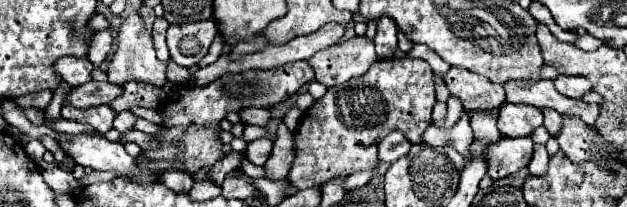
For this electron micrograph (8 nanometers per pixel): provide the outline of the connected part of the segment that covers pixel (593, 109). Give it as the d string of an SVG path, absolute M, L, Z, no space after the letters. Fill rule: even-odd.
M540 79L534 83L518 83L506 81L502 83L506 89L508 103L528 103L534 107L552 107L562 115L578 115L586 125L594 125L598 117L598 105L588 105L582 99L568 99L554 89L554 83L548 79Z

